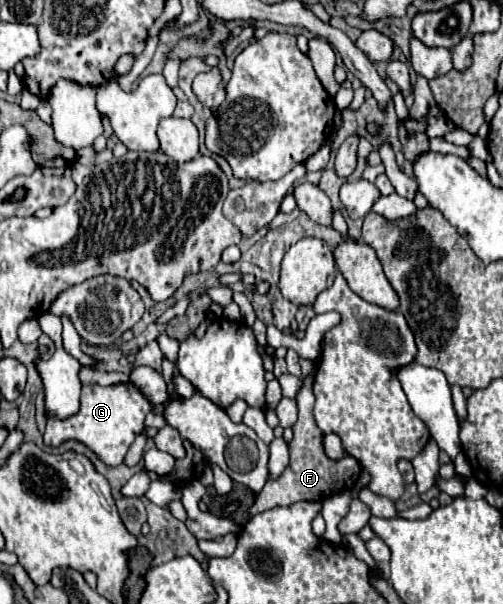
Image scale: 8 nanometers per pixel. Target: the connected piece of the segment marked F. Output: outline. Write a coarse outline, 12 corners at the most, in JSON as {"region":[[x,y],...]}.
{"region":[[313,377],[295,397],[291,463],[251,515],[353,489],[355,457],[329,459],[315,425]]}

